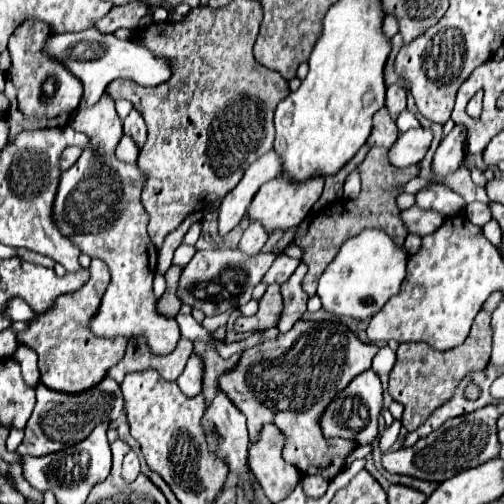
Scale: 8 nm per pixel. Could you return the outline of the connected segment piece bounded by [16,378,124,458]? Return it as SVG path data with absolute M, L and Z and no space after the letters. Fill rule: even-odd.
M106 378L100 382L100 386L84 392L84 394L60 394L54 390L46 390L46 386L36 388L36 408L26 424L26 436L24 442L18 446L20 456L46 456L54 454L58 450L64 450L66 446L82 442L96 424L108 420L116 420L124 414L124 398L122 390L116 380Z

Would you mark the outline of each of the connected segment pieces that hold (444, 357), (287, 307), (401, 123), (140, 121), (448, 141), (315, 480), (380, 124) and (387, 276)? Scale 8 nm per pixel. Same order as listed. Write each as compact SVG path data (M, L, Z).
M482 310L472 326L472 332L464 344L458 348L438 352L426 344L420 342L404 342L396 350L398 358L396 364L390 372L390 396L404 406L404 416L402 416L402 426L412 432L416 430L424 418L448 398L452 398L452 388L458 386L458 382L464 378L464 374L484 368L490 360L490 350L492 350L492 326L490 326L490 312Z
M300 264L296 268L296 272L290 276L288 282L282 284L282 298L284 298L284 308L280 314L280 322L278 322L278 330L280 332L288 332L294 322L298 322L302 318L302 314L306 312L306 300L308 296L304 294L300 282L306 274L306 266Z
M410 110L400 112L400 116L398 116L398 128L400 128L400 132L406 132L406 130L416 128L416 126L420 126L420 122L416 120L416 116Z
M132 110L124 118L122 126L124 126L124 134L128 134L142 148L144 146L144 140L146 140L146 124L144 124L144 118L136 110Z
M456 124L454 130L442 140L440 148L436 150L432 164L436 176L446 176L460 166L460 162L464 160L464 142L466 142L466 128Z
M304 476L302 480L304 484L304 492L310 496L310 498L320 498L326 490L328 490L328 480L320 478L320 476Z
M380 110L376 112L376 118L374 118L374 130L368 138L368 144L370 146L384 146L384 148L390 148L396 140L398 140L400 132L396 128L396 122L390 118L388 110Z
M364 228L360 234L348 238L328 264L318 282L318 296L326 312L334 316L350 316L358 320L372 318L382 306L400 292L406 276L408 254L384 230Z

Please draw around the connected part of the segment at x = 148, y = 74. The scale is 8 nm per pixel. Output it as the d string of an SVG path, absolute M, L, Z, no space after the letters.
M88 28L84 32L54 34L46 42L46 50L54 58L60 58L60 62L64 62L64 66L68 66L68 70L78 74L78 78L82 80L83 84L81 105L86 107L90 107L100 100L102 92L106 90L106 86L112 80L128 78L142 86L160 86L160 84L168 82L168 78L172 76L172 62L168 58L156 56L146 46L142 46L134 40L120 40L112 34L102 34L96 28Z

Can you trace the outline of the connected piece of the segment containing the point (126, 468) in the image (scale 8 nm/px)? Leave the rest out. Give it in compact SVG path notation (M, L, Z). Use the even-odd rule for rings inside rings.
M130 450L124 458L124 464L122 464L122 476L124 480L128 482L134 482L136 476L140 474L140 462L138 462L138 454L134 450Z

